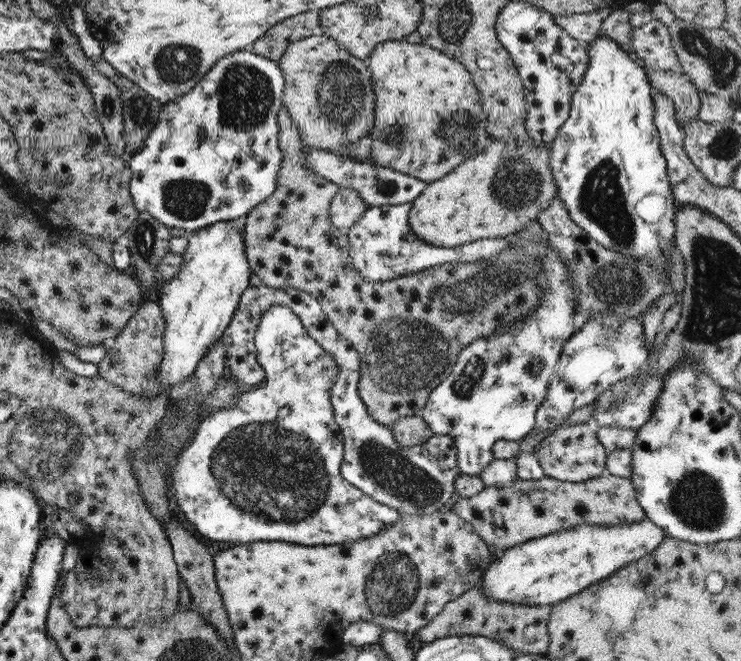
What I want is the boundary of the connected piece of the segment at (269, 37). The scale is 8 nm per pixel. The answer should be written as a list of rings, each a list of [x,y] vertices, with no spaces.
[[[318,11],[295,14],[267,29],[255,40],[251,50],[269,60],[278,61],[291,42],[319,32],[319,26]]]

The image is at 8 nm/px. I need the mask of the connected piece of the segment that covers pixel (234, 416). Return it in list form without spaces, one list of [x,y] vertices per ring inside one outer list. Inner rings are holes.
[[[283,305],[270,306],[262,314],[254,335],[254,346],[257,351],[258,362],[265,372],[265,382],[263,385],[250,388],[245,393],[239,393],[231,407],[227,407],[227,409],[219,407],[219,409],[211,409],[211,412],[202,414],[199,427],[197,427],[189,443],[179,452],[177,463],[171,467],[169,496],[177,504],[177,508],[179,508],[177,511],[181,512],[185,516],[185,520],[191,522],[195,526],[195,530],[205,538],[215,542],[233,542],[235,545],[259,541],[279,541],[303,546],[343,544],[343,542],[355,542],[355,540],[375,536],[385,526],[397,522],[401,514],[395,509],[375,502],[370,496],[363,494],[340,475],[343,454],[342,437],[339,433],[339,427],[333,420],[333,407],[331,407],[331,401],[329,401],[329,388],[338,376],[338,368],[336,368],[333,357],[327,351],[323,351],[319,344],[307,335],[295,314]]]

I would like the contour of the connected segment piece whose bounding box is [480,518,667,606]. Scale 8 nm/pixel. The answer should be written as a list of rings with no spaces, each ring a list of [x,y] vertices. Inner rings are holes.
[[[643,518],[613,526],[580,524],[527,540],[490,560],[480,579],[483,595],[509,603],[554,605],[649,554],[666,536],[661,528]]]

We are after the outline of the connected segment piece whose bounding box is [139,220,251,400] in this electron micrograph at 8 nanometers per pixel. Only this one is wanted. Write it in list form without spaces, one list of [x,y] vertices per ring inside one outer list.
[[[233,220],[221,221],[210,224],[187,236],[187,246],[183,251],[183,259],[179,263],[177,273],[168,281],[163,282],[157,289],[156,304],[159,305],[160,314],[164,321],[164,330],[161,334],[163,357],[159,365],[154,369],[153,393],[141,393],[142,400],[152,400],[158,395],[169,393],[173,386],[179,386],[183,380],[189,379],[194,373],[196,365],[202,360],[203,354],[213,347],[227,328],[236,306],[239,303],[241,293],[249,286],[250,266],[245,256],[245,240],[243,232]]]

